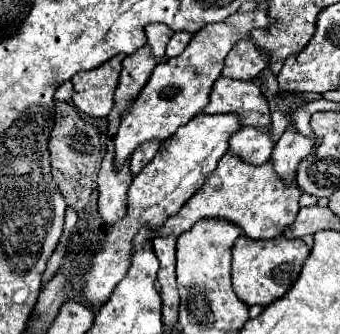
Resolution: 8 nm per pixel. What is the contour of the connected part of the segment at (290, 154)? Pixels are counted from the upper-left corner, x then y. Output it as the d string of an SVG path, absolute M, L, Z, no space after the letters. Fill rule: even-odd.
M293 126L285 130L285 134L279 138L273 150L273 166L279 172L279 176L285 182L291 182L295 178L297 166L301 158L311 154L315 148L315 142L303 134L299 134Z

